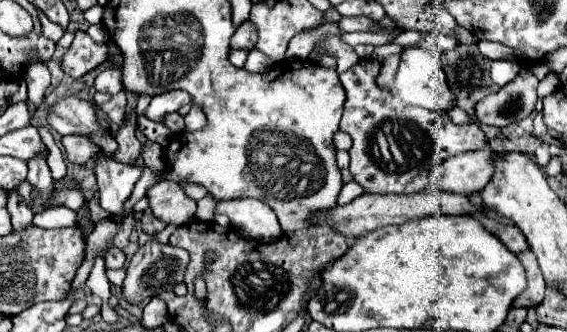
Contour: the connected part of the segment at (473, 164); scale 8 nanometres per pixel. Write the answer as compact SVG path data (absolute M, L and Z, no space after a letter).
M486 145L478 151L452 155L432 169L432 187L440 187L450 193L472 195L484 189L494 173L492 147Z

